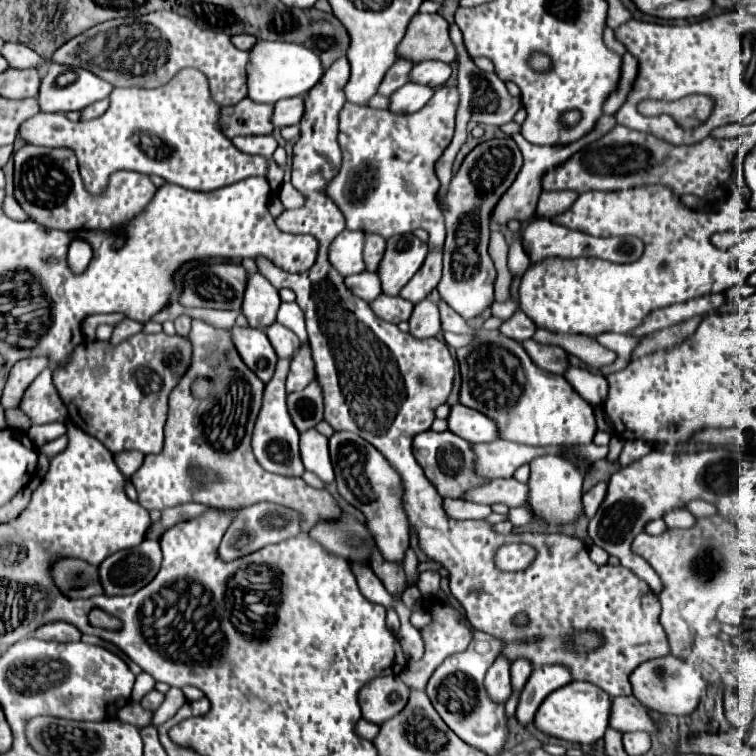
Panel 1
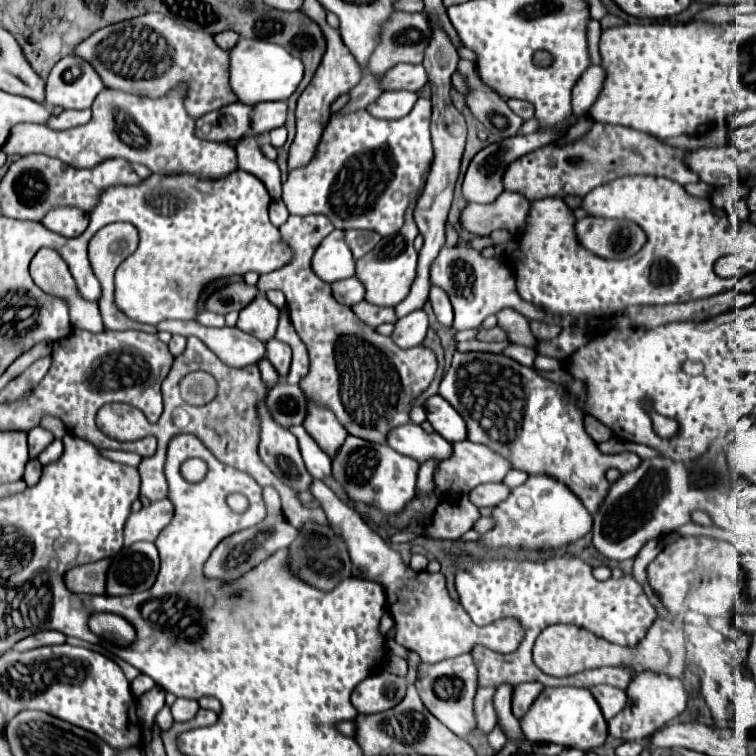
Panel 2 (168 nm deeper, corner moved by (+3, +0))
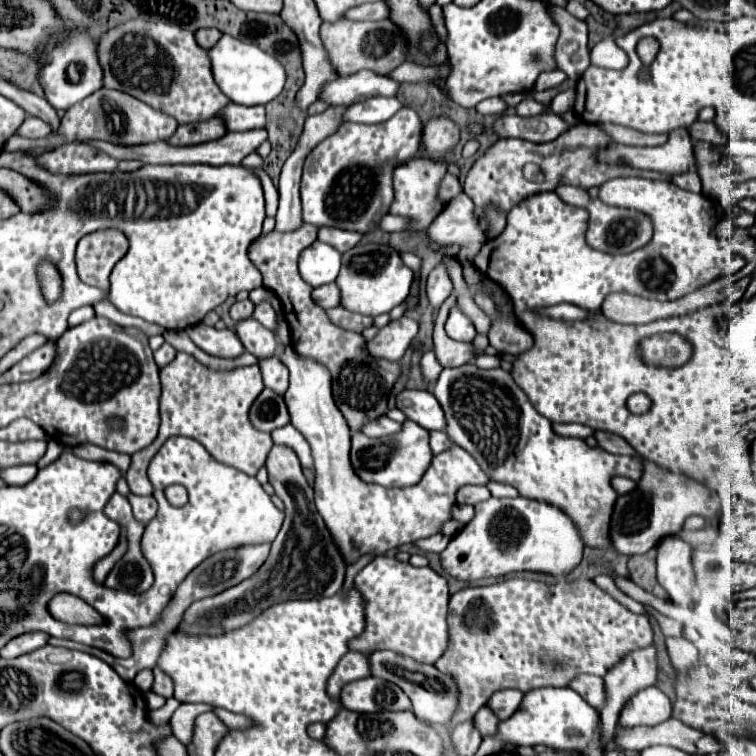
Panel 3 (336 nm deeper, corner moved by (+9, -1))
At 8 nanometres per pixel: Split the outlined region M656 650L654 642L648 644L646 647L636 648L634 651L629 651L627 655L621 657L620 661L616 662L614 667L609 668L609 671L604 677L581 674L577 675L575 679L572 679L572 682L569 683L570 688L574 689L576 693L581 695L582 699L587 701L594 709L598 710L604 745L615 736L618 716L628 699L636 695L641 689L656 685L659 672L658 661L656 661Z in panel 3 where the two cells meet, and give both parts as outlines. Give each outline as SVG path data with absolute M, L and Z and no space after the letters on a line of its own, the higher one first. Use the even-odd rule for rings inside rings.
M653 642L646 647L636 648L634 651L629 651L627 655L621 657L620 661L616 662L614 667L609 668L609 671L604 675L603 679L607 692L607 702L603 710L599 712L600 729L604 745L615 736L617 732L618 716L628 699L636 695L641 689L656 685L659 672L658 661L656 661L656 650L656 646Z
M577 675L569 687L581 695L582 699L588 702L598 712L603 710L607 702L607 692L603 677L595 675Z

